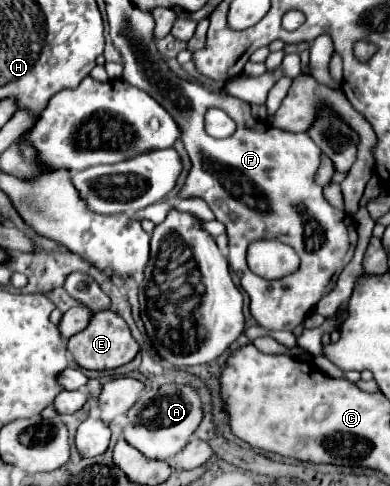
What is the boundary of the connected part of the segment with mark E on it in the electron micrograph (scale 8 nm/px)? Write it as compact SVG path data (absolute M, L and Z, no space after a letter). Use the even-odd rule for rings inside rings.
M107 308L107 310L95 312L89 326L81 334L75 334L75 336L69 338L69 352L73 354L73 358L77 360L77 364L81 368L87 368L87 370L113 370L113 368L119 368L123 364L129 364L137 356L139 344L131 336L129 326L125 324L125 320L117 312Z

